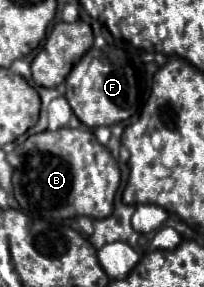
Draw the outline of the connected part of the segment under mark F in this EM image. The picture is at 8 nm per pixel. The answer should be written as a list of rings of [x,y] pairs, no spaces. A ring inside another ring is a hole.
[[[91,48],[67,76],[67,102],[75,116],[87,126],[113,126],[139,112],[139,94],[131,60],[121,48]]]

